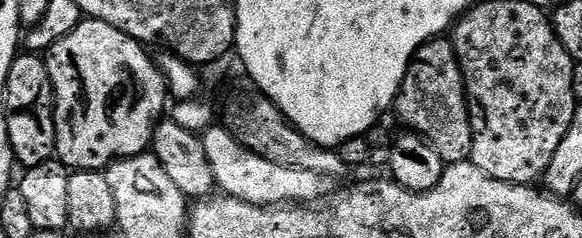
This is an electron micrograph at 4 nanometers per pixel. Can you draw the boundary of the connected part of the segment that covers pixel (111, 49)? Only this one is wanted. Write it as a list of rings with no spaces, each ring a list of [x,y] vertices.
[[[87,18],[81,19],[77,28],[48,49],[46,63],[52,83],[56,123],[55,159],[65,168],[99,172],[116,160],[143,156],[149,151],[154,130],[169,107],[170,93],[168,81],[164,79],[157,61],[151,60],[144,52],[147,52],[145,45],[139,40],[130,38],[106,22]]]

